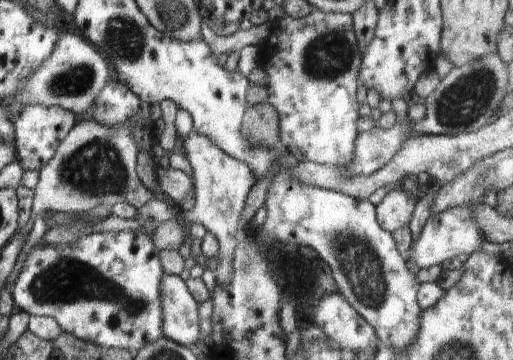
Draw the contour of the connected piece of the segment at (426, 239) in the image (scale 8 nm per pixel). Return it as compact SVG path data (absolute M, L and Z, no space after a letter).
M456 206L442 211L442 213L432 215L421 229L418 239L411 243L409 249L409 259L417 268L422 269L440 265L446 259L467 258L480 251L480 244L485 242L478 226L473 220L473 209L476 206Z

